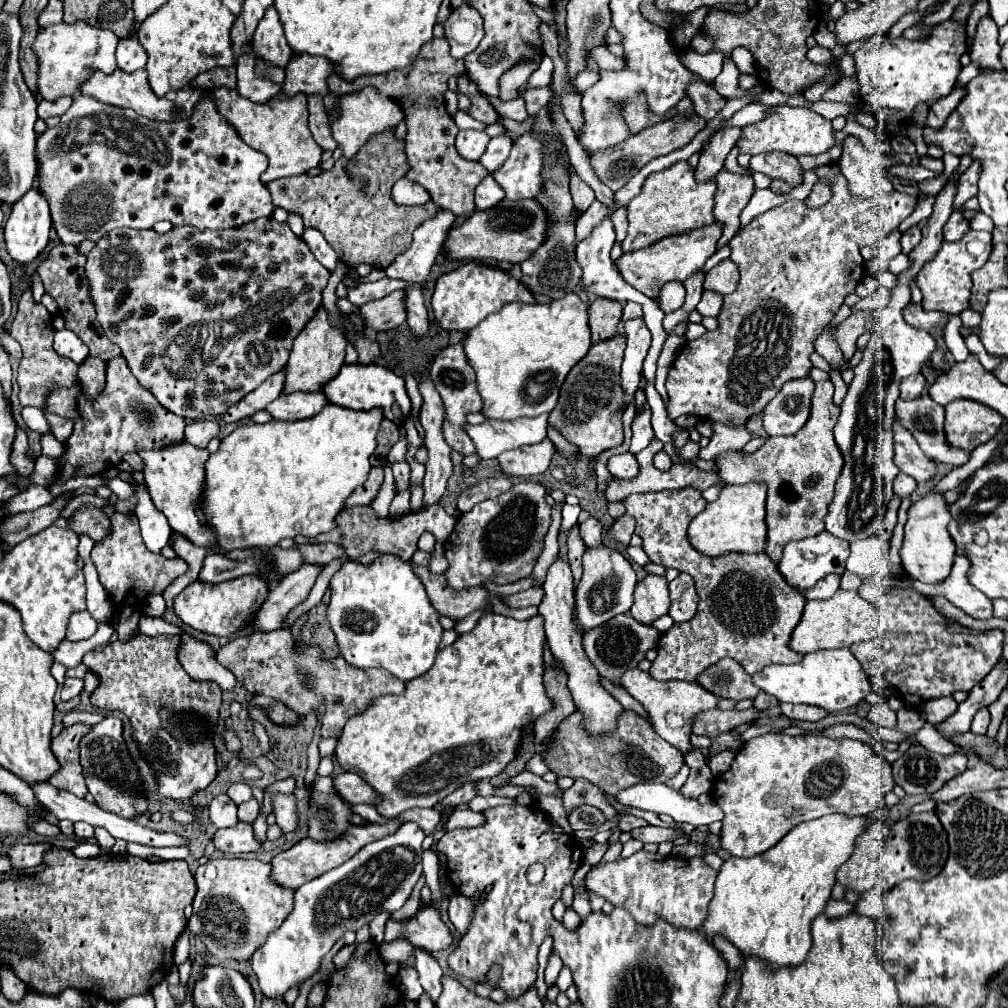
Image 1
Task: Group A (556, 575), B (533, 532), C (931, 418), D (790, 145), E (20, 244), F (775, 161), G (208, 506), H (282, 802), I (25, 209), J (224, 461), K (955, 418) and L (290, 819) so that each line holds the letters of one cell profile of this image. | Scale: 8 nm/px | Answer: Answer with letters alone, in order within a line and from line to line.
A
B
C
D
E I
F
G J
H L
K

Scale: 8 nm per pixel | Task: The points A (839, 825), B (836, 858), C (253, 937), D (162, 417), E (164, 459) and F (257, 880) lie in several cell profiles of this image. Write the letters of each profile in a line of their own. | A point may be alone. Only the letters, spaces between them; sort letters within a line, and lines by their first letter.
A B
C F
D
E

